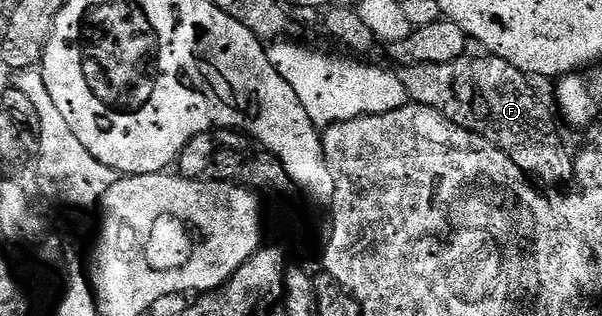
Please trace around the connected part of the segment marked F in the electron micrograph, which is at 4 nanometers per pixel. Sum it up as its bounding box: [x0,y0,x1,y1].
[398,56,574,188]

